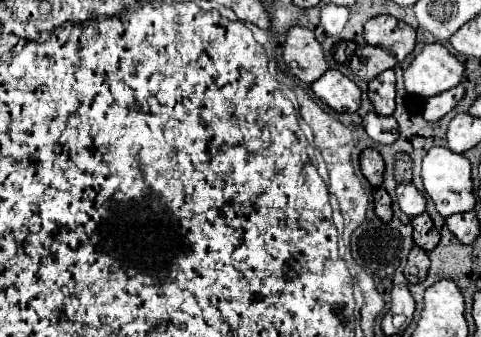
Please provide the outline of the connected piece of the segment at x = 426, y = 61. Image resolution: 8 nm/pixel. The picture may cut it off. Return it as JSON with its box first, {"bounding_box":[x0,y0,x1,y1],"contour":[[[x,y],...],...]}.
{"bounding_box":[403,43,463,97],"contour":[[[441,43],[425,45],[403,73],[407,93],[433,97],[455,85],[463,77],[463,63]]]}

